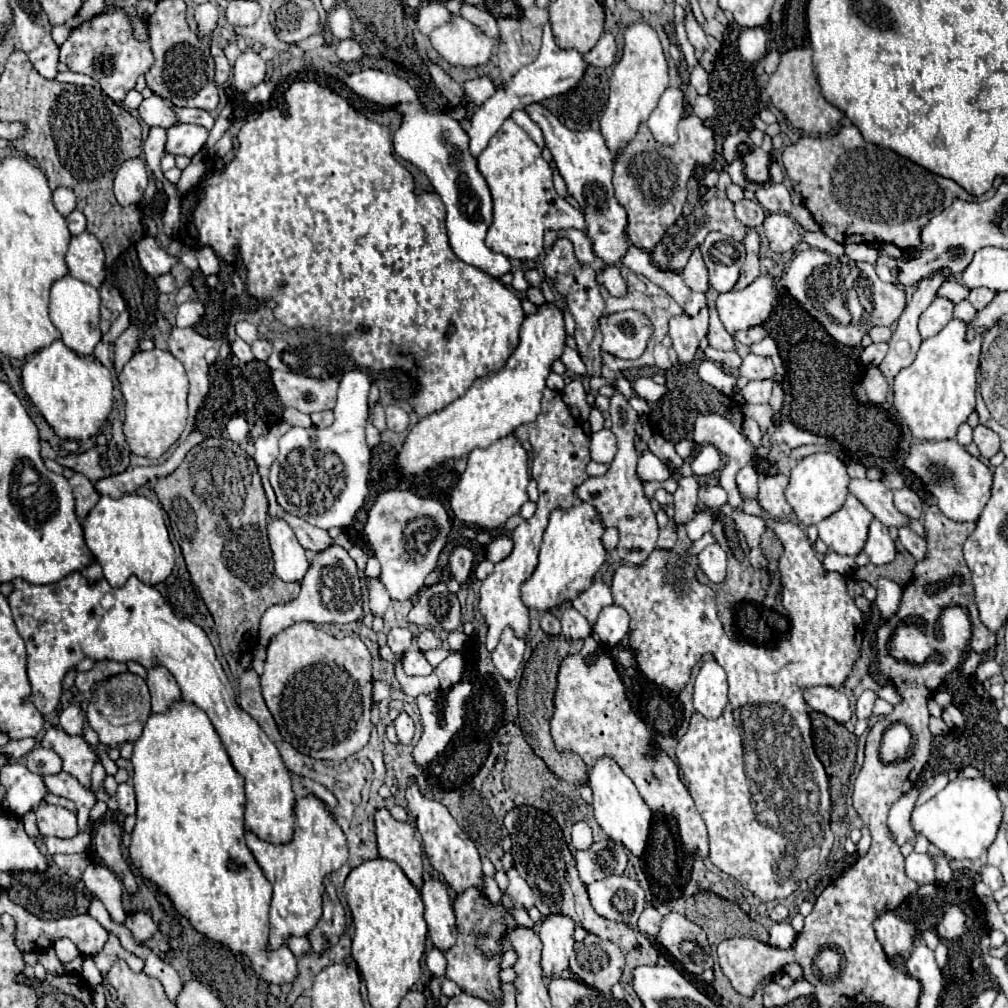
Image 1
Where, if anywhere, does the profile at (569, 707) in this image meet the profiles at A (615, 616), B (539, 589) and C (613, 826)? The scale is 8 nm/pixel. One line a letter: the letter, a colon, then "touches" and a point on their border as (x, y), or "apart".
A: touches (596, 642)
B: apart
C: touches (629, 778)

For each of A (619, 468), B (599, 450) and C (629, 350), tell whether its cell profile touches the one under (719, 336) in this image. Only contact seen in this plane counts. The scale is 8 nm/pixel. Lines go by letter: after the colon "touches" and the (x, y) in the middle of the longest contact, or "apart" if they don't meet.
A: apart
B: apart
C: apart

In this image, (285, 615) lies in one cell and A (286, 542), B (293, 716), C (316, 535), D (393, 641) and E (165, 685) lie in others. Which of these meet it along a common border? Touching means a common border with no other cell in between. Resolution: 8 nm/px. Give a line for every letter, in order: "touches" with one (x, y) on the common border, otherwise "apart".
A: touches (306, 572)
B: touches (287, 627)
C: touches (324, 548)
D: apart
E: apart

